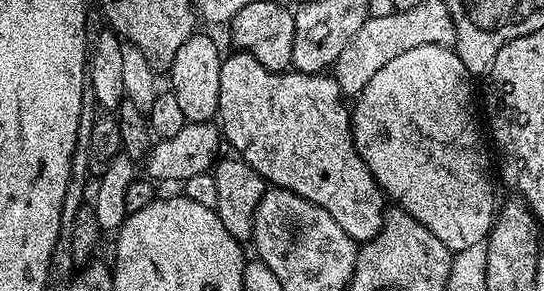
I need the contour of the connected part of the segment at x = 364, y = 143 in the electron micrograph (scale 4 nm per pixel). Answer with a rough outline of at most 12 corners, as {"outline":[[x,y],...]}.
{"outline":[[389,67],[355,98],[376,184],[458,254],[498,212],[473,74]]}

